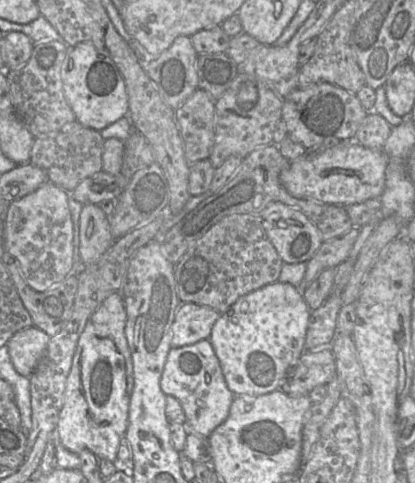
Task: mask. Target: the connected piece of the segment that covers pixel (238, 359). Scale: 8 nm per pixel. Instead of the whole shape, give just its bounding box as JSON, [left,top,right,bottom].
[208,281,311,397]

